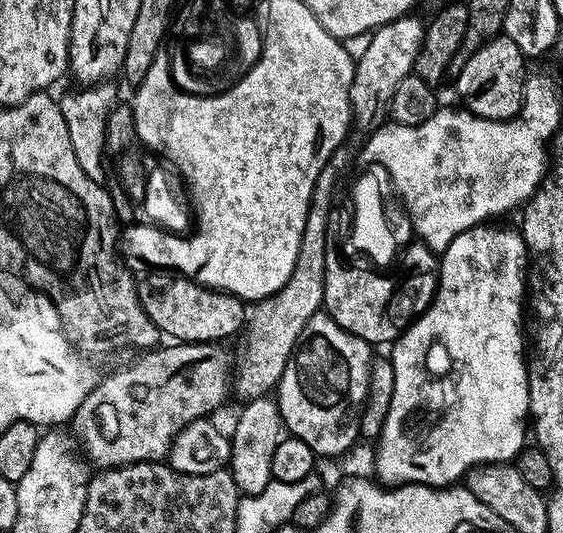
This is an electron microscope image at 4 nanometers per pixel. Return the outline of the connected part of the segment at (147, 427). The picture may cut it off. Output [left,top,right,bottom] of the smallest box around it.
[73,342,233,469]

